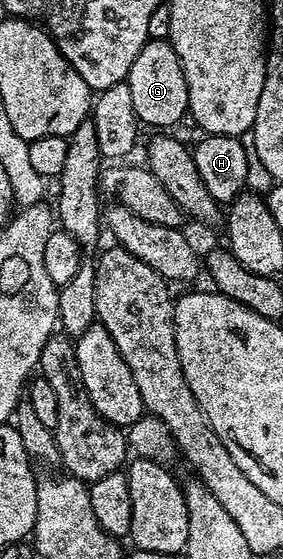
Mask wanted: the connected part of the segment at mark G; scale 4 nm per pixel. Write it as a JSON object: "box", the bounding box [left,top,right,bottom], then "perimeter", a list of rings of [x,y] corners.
{"box":[126,40,189,130],"perimeter":[[[149,40],[144,44],[138,58],[134,58],[134,66],[130,66],[130,74],[126,82],[130,86],[130,95],[134,101],[134,114],[141,125],[148,127],[149,124],[150,127],[156,128],[152,130],[172,130],[183,116],[189,115],[186,78],[178,54],[168,40]]]}

